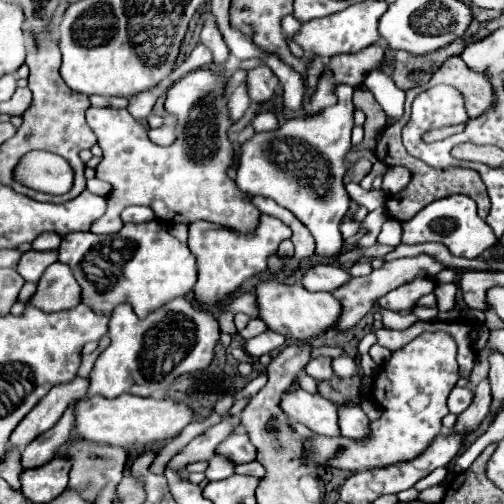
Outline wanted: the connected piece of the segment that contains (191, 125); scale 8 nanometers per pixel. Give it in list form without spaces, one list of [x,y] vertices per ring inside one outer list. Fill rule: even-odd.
[[[198,68],[170,88],[164,103],[165,110],[176,118],[176,138],[170,146],[156,146],[150,142],[142,124],[126,110],[91,106],[86,111],[86,121],[96,130],[98,146],[104,152],[102,162],[96,166],[96,178],[112,186],[108,208],[90,230],[94,234],[112,234],[122,226],[120,212],[126,206],[144,204],[154,210],[156,220],[166,224],[206,220],[240,234],[252,234],[260,210],[248,204],[250,194],[240,192],[236,182],[226,174],[234,164],[236,152],[228,140],[228,128],[234,122],[228,116],[228,94],[222,74],[214,68]],[[110,112],[114,112],[114,116]]]

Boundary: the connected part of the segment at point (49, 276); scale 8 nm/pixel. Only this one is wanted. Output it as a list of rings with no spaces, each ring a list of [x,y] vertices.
[[[60,262],[50,264],[44,270],[28,304],[40,308],[42,312],[60,312],[80,304],[80,286],[74,280],[72,270]]]

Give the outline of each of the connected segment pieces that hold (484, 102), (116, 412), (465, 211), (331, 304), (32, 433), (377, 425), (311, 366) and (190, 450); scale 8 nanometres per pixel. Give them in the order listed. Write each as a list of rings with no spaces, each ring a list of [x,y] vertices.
[[[446,60],[446,62],[440,66],[440,70],[432,76],[432,80],[426,84],[426,88],[428,88],[428,86],[434,86],[434,84],[450,84],[450,86],[458,88],[458,90],[464,94],[466,112],[468,112],[470,118],[478,118],[482,112],[486,112],[488,108],[494,106],[494,92],[492,92],[490,82],[486,80],[486,76],[472,72],[466,64],[448,64],[448,60]]]
[[[122,394],[118,398],[102,398],[92,396],[82,400],[76,408],[76,430],[78,434],[96,444],[112,444],[112,446],[132,446],[132,444],[154,444],[176,438],[190,422],[194,422],[194,412],[170,398],[142,398],[132,394]]]
[[[456,194],[428,204],[410,222],[404,222],[402,244],[422,244],[422,242],[442,242],[454,256],[474,259],[492,247],[497,239],[485,220],[478,216],[474,200]]]
[[[264,280],[256,286],[254,294],[258,296],[260,318],[268,324],[272,332],[278,332],[292,340],[310,340],[332,330],[340,318],[340,302],[334,300],[332,292],[308,292],[304,286],[294,284],[286,286],[280,280]]]
[[[76,376],[68,384],[54,386],[48,396],[44,396],[44,400],[40,400],[40,404],[36,404],[36,408],[32,408],[32,412],[28,412],[28,416],[24,416],[24,420],[14,428],[10,436],[10,446],[20,450],[28,446],[36,436],[50,430],[60,420],[68,404],[76,398],[84,398],[86,390],[88,380],[80,376]]]
[[[422,332],[404,348],[392,352],[392,358],[378,370],[374,378],[374,398],[382,406],[382,416],[372,422],[368,438],[356,442],[344,436],[314,436],[304,440],[310,444],[304,460],[314,464],[316,458],[316,466],[322,464],[358,472],[416,458],[428,448],[430,440],[440,434],[442,418],[448,414],[446,398],[458,378],[456,342],[452,336],[446,332]]]
[[[314,358],[306,364],[306,374],[312,376],[314,380],[330,380],[332,378],[332,358]]]
[[[234,416],[234,418],[228,418],[228,420],[208,428],[204,434],[196,436],[188,446],[184,446],[176,456],[172,456],[172,460],[166,464],[166,468],[180,470],[180,468],[184,468],[192,462],[198,462],[198,460],[210,460],[214,456],[216,446],[224,438],[228,438],[238,424],[240,424],[240,420]]]

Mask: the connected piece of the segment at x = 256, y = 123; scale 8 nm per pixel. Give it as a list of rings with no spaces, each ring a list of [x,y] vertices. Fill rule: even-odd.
[[[272,112],[258,114],[258,116],[252,120],[252,128],[254,128],[256,132],[276,130],[276,128],[278,128],[278,118],[276,118],[276,114],[272,114]]]

